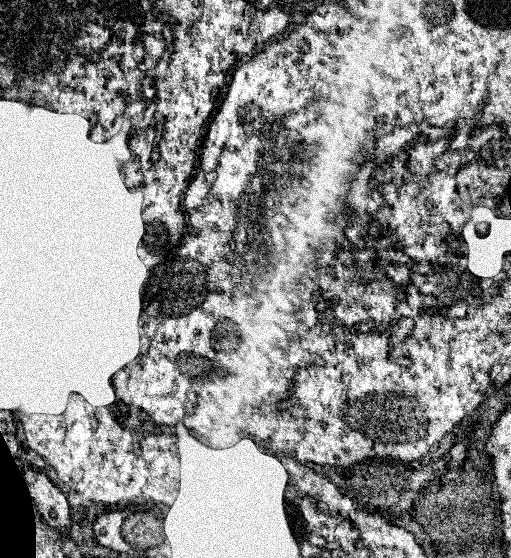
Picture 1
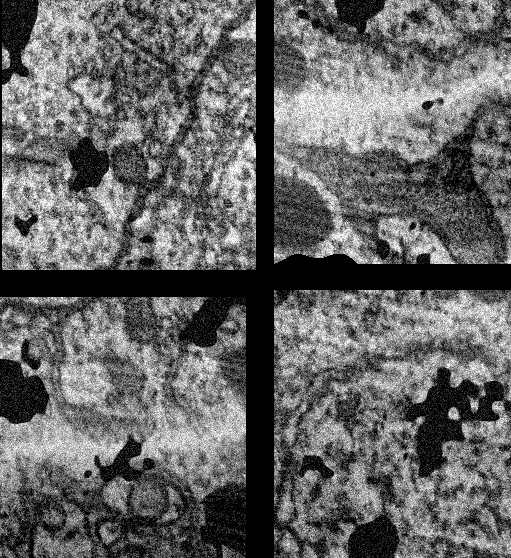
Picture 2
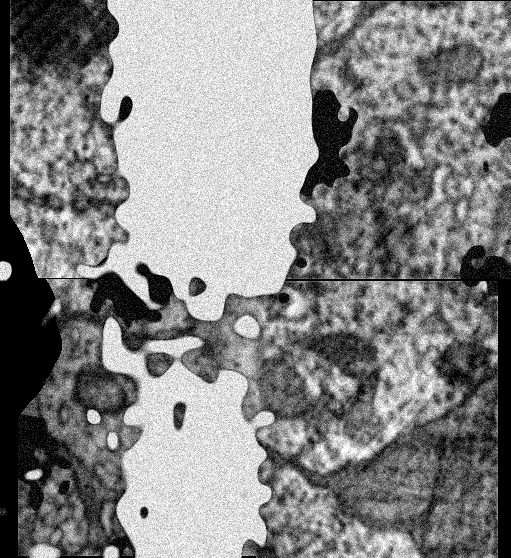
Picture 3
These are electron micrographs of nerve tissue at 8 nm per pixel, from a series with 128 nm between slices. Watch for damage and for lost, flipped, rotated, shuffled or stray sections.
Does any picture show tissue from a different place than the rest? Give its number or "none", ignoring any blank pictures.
none

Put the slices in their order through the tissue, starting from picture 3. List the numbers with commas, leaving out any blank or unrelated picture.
3, 1, 2

